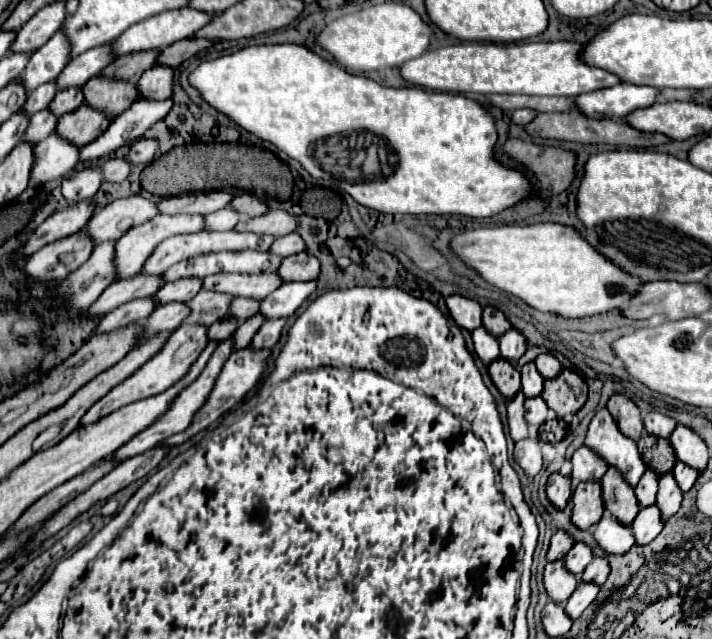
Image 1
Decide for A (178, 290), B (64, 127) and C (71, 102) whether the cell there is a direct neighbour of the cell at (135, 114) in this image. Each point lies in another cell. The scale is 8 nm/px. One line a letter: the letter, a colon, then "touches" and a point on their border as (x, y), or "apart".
A: apart
B: touches (99, 135)
C: apart

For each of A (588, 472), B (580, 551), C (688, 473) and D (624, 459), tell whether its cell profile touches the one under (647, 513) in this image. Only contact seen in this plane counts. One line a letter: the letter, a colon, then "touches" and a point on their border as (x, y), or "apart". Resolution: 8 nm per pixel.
A: apart
B: apart
C: apart
D: apart

